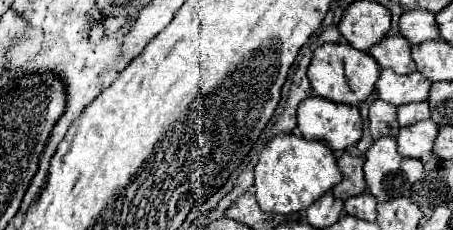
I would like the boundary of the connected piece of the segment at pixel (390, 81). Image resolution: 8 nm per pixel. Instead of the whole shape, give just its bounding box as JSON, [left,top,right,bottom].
[375,69,431,107]

